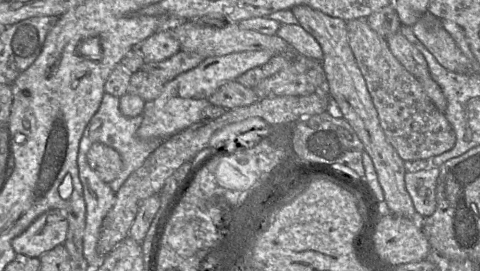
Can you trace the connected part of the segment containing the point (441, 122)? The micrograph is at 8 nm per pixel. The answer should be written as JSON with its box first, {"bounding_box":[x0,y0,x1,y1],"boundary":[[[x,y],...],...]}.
{"bounding_box":[346,19,456,161],"boundary":[[[366,19],[346,22],[348,42],[356,63],[366,81],[367,89],[377,110],[380,125],[389,143],[404,161],[429,159],[451,150],[456,143],[455,132],[444,113],[440,112],[426,94],[422,84],[394,57],[387,40],[373,31]]]}

